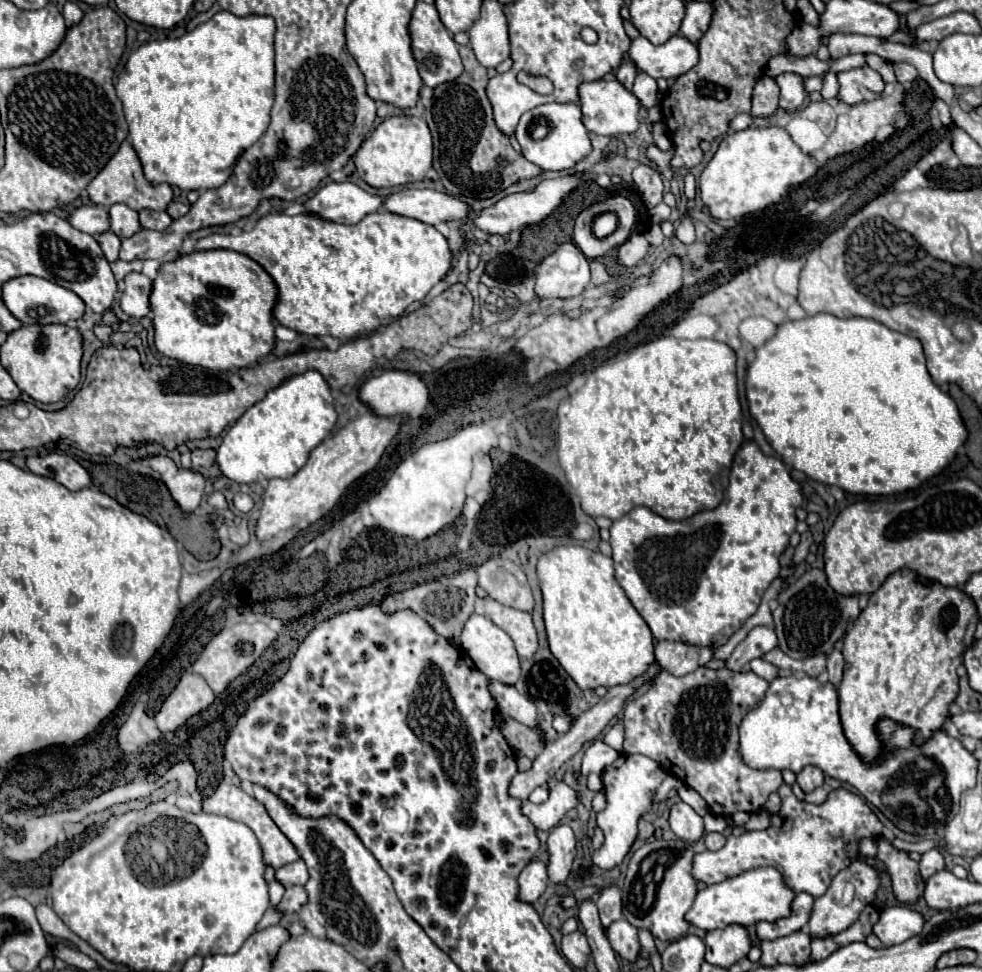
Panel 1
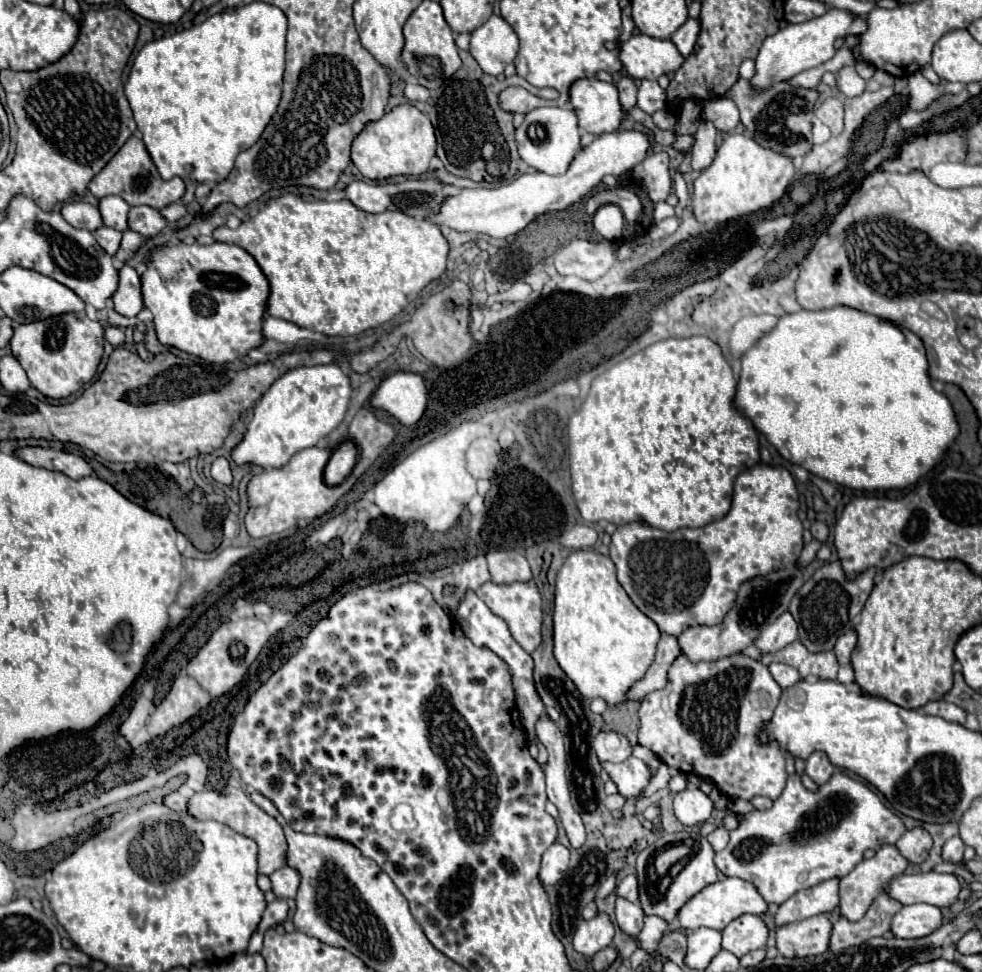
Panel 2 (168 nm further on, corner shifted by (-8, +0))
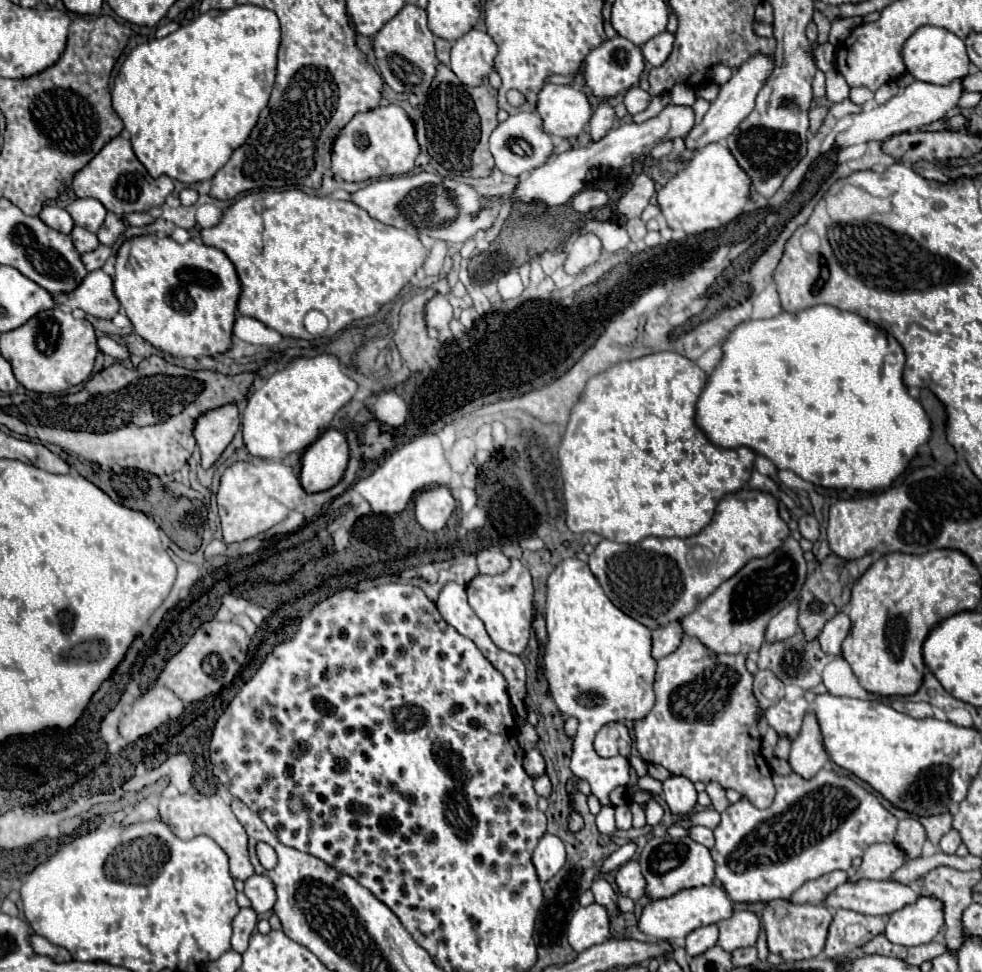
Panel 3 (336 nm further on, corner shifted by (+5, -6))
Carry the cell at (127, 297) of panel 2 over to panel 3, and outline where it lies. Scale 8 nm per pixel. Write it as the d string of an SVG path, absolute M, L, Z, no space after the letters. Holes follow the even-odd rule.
M102 270L88 272L88 276L82 280L82 284L78 284L78 288L74 288L74 292L52 294L52 298L56 304L82 308L86 314L106 320L110 320L120 310L112 290L112 278Z

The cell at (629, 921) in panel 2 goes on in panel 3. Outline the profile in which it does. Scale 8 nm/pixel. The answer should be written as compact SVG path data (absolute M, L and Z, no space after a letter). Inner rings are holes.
M596 878L594 884L592 884L592 892L594 892L596 902L598 902L598 904L604 904L606 910L610 912L610 916L614 916L616 910L618 910L618 904L616 904L618 898L616 898L616 894L614 894L610 882L608 882L606 878Z

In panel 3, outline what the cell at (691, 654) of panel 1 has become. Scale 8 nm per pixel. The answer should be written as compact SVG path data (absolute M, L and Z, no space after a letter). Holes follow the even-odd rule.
M788 536L780 548L770 556L754 558L744 568L740 568L730 580L722 582L714 594L710 594L698 608L682 618L684 632L696 636L704 646L722 654L750 654L758 652L766 624L774 614L778 614L786 604L798 598L802 584L806 580L806 560L800 544Z

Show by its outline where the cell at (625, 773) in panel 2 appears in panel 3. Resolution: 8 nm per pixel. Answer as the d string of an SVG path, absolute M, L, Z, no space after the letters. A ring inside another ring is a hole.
M566 558L556 566L548 578L548 600L546 600L546 654L544 654L544 672L550 684L550 696L556 702L558 710L566 716L578 720L578 734L574 738L574 748L570 756L570 770L576 778L586 780L592 788L592 794L600 802L608 802L608 794L630 782L630 762L624 756L602 758L594 752L596 732L614 720L638 720L644 718L654 706L654 676L656 660L652 658L652 636L650 630L618 610L610 598L602 592L602 586L590 572L586 562L578 558ZM580 694L588 694L592 704L580 704Z

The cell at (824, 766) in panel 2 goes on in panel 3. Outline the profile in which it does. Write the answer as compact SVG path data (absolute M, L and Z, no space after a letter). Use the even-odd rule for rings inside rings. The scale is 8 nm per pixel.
M808 712L798 736L792 740L788 762L796 774L800 774L802 778L812 778L820 768L826 766L828 760L830 756L822 742L818 718L814 716L814 712Z

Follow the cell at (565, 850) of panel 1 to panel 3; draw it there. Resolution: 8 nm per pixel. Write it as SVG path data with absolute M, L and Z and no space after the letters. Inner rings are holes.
M546 774L534 780L534 790L536 790L536 794L538 794L538 796L544 796L544 798L548 798L548 796L550 796L552 786L550 786L550 780L548 780L548 776L546 776Z

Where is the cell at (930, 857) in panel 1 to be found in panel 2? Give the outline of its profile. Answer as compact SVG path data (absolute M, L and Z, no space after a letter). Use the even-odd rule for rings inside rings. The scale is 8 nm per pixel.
M953 836L949 838L945 844L943 844L943 850L941 850L941 858L945 862L955 862L959 864L961 858L963 858L963 850L965 850L965 844L961 842L959 836Z

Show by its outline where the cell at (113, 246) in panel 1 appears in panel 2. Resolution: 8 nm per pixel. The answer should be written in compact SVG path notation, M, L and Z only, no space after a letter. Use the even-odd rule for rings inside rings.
M101 226L101 228L95 230L93 234L95 234L99 246L101 246L107 254L111 254L111 256L117 254L117 250L119 250L119 242L121 242L121 238L123 238L123 234L121 234L119 230L115 230L115 228L107 228L107 226Z

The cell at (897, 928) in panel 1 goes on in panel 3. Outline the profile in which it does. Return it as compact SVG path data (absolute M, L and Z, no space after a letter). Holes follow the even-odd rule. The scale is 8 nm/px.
M920 896L914 904L894 912L886 924L886 938L900 946L928 944L944 926L944 904L934 896Z

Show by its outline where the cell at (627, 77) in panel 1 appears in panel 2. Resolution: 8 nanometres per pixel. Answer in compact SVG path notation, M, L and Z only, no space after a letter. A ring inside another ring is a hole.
M623 74L617 82L617 88L619 88L619 100L621 100L621 106L625 112L629 112L633 106L635 106L635 96L637 96L637 84L631 76Z

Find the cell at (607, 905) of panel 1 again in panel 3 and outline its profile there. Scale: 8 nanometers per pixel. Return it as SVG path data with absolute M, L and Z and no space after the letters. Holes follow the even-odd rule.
M628 860L626 864L622 864L618 868L616 882L618 882L618 886L620 886L620 890L622 890L624 896L628 896L632 900L638 900L640 896L644 896L646 880L644 880L644 876L642 876L636 860Z

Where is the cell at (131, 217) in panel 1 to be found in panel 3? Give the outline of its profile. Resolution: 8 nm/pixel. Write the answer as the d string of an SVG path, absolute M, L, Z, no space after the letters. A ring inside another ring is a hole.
M76 198L72 204L66 206L66 210L76 226L82 226L90 232L98 232L106 218L106 208L94 198Z

